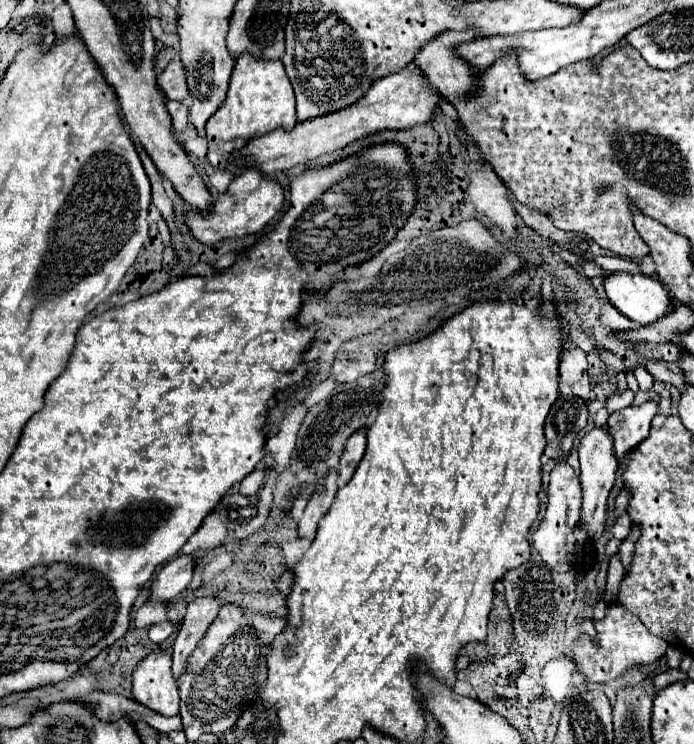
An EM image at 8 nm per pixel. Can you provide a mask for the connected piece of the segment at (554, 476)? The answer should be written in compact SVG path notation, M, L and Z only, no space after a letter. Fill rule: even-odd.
M556 463L550 471L550 485L548 485L548 507L546 515L534 533L534 547L542 555L544 563L550 565L554 571L570 571L572 559L576 553L576 539L574 527L580 517L580 481L574 469L568 463Z

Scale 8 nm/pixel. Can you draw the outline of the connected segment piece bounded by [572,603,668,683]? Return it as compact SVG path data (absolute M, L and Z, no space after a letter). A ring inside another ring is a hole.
M620 603L610 605L606 617L600 621L594 621L594 627L598 631L598 645L594 645L586 635L582 635L572 647L576 665L588 681L596 681L596 683L612 681L618 675L622 675L628 667L656 663L668 649L666 641L652 637L648 629L644 629L644 623L636 615L628 613Z

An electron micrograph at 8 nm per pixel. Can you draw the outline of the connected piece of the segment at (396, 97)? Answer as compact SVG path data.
M402 69L400 73L392 73L380 81L374 81L368 93L356 101L356 105L348 105L336 113L328 113L324 117L314 117L302 123L296 123L292 131L276 129L266 133L264 137L256 137L248 141L248 145L240 151L252 165L256 165L264 175L272 175L276 171L292 169L300 163L308 163L318 159L320 155L332 153L348 143L378 133L382 129L408 129L414 125L428 123L438 107L440 95L432 89L432 85L424 79L420 69Z

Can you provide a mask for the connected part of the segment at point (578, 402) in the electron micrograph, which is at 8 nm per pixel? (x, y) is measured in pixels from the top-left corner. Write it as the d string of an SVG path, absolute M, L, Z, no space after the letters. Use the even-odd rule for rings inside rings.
M560 397L546 417L546 457L564 457L574 445L574 437L586 425L586 401L580 397Z

